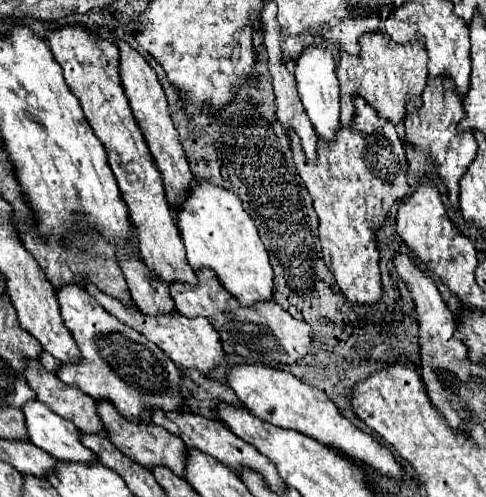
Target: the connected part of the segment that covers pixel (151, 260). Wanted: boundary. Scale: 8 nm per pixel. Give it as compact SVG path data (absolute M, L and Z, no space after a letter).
M71 25L63 27L55 33L47 35L47 43L63 69L67 87L75 93L81 101L85 117L93 127L95 135L103 143L109 165L113 175L119 183L123 199L129 207L129 215L133 225L137 227L139 239L139 253L143 263L147 265L151 277L165 281L167 285L173 283L191 283L197 285L197 275L187 263L183 241L179 237L179 229L173 221L171 207L165 199L163 179L155 165L155 159L147 147L143 131L139 129L133 111L129 107L129 99L125 95L121 73L119 73L119 49L101 39L93 39L85 25Z

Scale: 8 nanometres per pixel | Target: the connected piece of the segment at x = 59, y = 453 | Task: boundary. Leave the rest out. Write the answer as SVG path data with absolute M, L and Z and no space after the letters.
M29 401L23 407L23 413L31 443L51 453L57 461L83 463L83 465L99 461L91 449L83 447L77 427L71 421L55 415L43 403Z

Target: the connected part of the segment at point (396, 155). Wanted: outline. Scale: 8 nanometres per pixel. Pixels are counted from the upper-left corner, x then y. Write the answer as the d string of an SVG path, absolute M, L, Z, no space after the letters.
M355 97L355 109L357 113L355 113L355 121L351 123L351 127L341 127L333 143L319 141L315 165L305 159L305 153L299 145L297 135L291 135L291 151L293 151L295 167L313 197L313 209L317 211L317 217L319 217L319 239L321 239L323 259L327 267L333 271L341 293L347 297L351 305L373 305L383 295L383 283L381 283L381 271L379 271L377 229L385 223L389 209L399 199L407 197L409 165L407 165L403 141L399 139L395 125L381 119L379 113L371 105L367 105L367 101L363 101L361 97Z

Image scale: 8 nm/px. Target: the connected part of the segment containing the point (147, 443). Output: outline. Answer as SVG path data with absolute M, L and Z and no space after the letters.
M101 401L99 407L97 407L97 413L107 429L107 437L111 439L111 443L123 451L129 459L135 459L135 463L147 467L147 469L153 469L153 467L167 467L171 469L175 475L179 477L185 477L185 465L187 465L187 445L175 437L173 433L169 433L167 429L159 427L159 425L145 425L145 423L131 423L131 421L123 421L123 417L117 413L117 409L107 403L107 401Z

